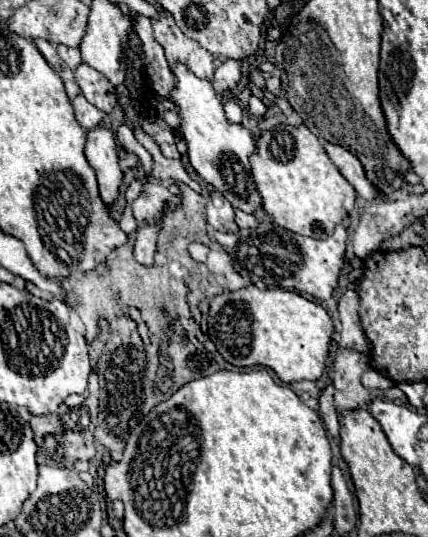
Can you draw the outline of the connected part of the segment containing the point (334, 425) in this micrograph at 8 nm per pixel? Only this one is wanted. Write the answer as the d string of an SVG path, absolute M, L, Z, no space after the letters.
M329 385L326 390L322 390L322 393L319 397L318 412L320 418L322 418L322 422L324 422L324 426L326 426L326 430L328 430L328 434L330 434L332 438L336 438L336 440L338 440L338 436L340 436L341 425L339 421L339 415L334 406L333 385Z

